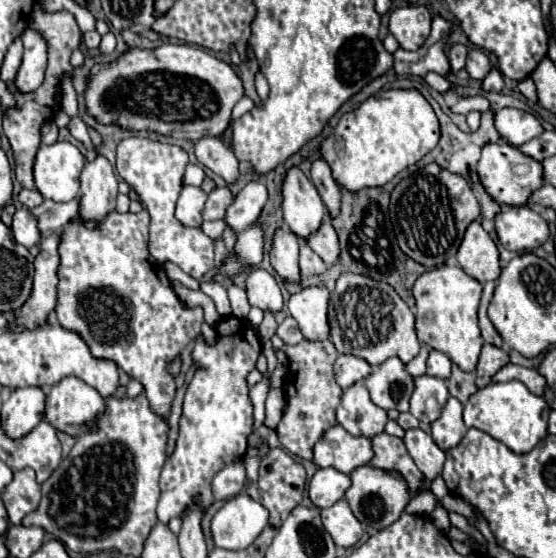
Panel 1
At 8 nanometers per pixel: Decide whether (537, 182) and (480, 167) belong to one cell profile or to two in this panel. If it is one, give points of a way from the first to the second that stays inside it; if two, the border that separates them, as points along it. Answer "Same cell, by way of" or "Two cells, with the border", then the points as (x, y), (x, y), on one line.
Same cell, by way of (485, 169)

